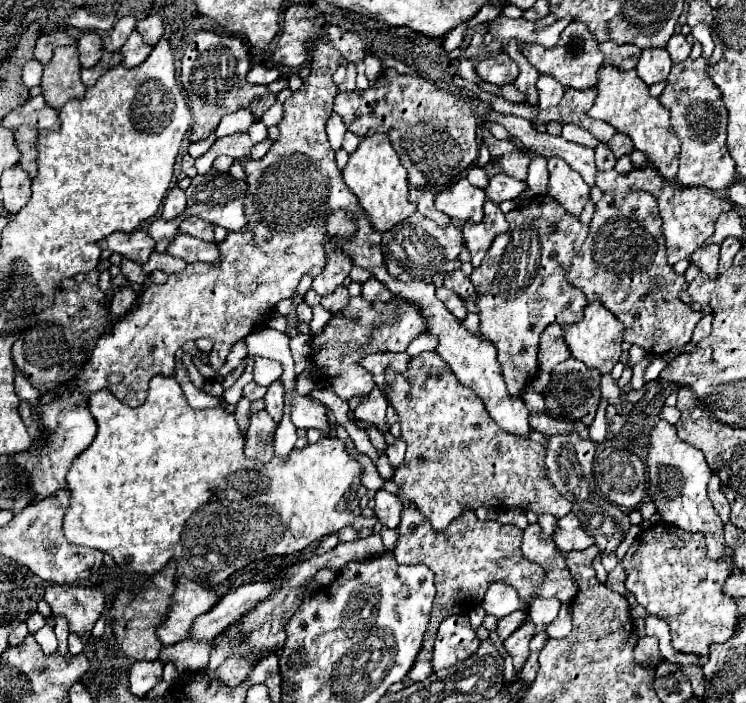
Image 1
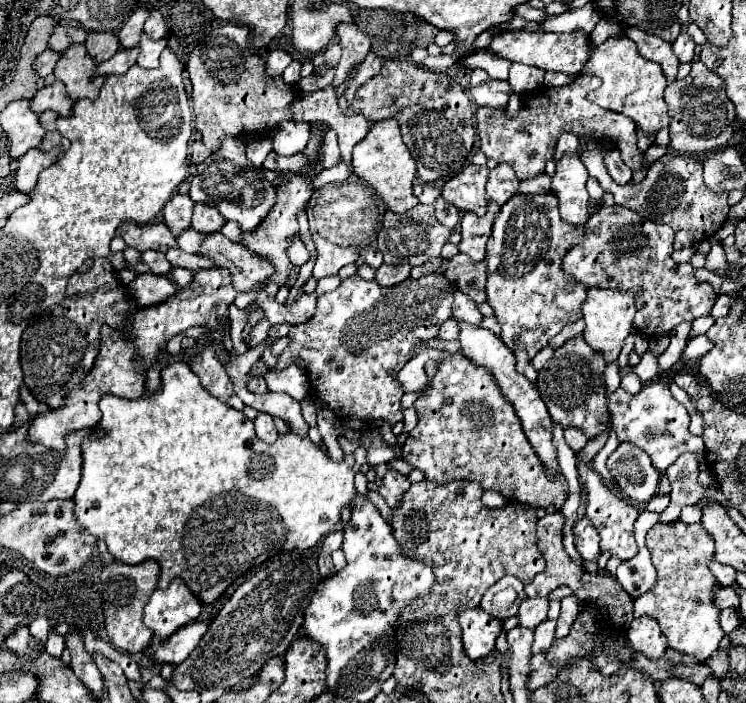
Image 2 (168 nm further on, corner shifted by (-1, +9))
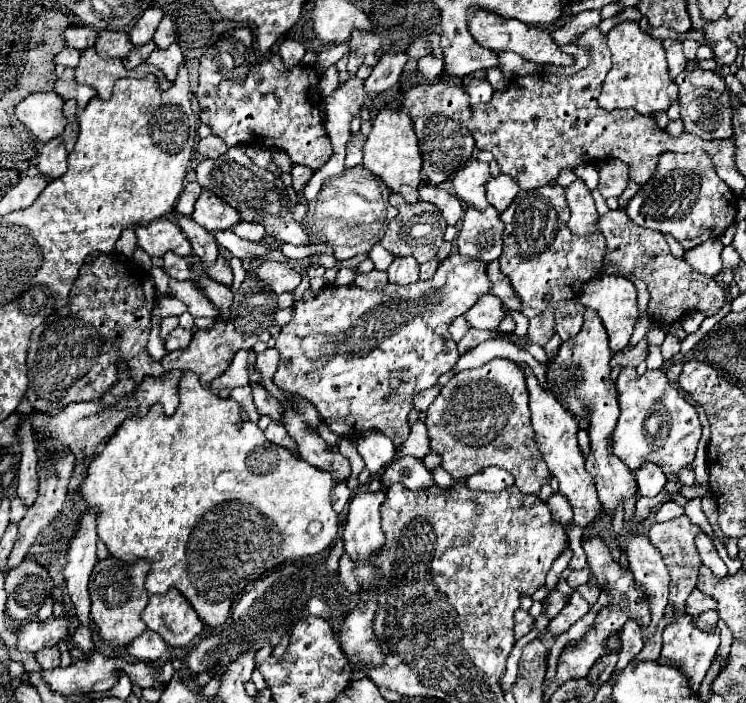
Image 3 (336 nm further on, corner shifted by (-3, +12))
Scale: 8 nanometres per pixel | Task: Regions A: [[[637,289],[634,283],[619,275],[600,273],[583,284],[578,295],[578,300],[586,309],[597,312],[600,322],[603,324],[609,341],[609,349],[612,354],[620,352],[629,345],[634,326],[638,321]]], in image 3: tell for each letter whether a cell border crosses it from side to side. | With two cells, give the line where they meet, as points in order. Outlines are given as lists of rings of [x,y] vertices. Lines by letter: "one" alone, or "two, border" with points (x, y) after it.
A: one

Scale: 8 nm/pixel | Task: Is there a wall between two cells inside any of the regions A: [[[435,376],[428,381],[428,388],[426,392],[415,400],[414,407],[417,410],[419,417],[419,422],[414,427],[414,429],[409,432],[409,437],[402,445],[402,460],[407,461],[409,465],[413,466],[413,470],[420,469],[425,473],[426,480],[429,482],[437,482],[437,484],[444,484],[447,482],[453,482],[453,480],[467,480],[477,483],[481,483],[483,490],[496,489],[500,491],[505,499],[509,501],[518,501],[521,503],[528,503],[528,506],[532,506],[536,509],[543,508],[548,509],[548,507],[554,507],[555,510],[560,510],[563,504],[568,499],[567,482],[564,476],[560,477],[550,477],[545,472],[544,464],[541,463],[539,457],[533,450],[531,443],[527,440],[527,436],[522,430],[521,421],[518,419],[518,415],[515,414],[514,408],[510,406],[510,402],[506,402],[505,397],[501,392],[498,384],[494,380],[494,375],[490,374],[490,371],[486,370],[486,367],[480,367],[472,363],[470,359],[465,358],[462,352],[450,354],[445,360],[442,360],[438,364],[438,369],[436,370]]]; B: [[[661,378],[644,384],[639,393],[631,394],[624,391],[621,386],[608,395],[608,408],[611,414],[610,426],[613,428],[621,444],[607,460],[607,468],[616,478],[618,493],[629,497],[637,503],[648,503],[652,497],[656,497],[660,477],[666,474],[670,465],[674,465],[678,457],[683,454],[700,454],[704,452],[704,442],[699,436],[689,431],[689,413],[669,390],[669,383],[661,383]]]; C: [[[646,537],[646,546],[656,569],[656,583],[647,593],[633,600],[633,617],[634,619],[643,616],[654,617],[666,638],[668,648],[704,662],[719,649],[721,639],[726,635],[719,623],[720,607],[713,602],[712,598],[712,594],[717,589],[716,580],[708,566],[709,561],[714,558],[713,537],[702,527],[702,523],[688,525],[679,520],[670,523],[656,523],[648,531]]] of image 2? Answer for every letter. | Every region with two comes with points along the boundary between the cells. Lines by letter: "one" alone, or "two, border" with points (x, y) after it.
A: one
B: two, border (621, 443), (627, 441), (638, 446), (650, 458), (654, 467), (661, 474)
C: one

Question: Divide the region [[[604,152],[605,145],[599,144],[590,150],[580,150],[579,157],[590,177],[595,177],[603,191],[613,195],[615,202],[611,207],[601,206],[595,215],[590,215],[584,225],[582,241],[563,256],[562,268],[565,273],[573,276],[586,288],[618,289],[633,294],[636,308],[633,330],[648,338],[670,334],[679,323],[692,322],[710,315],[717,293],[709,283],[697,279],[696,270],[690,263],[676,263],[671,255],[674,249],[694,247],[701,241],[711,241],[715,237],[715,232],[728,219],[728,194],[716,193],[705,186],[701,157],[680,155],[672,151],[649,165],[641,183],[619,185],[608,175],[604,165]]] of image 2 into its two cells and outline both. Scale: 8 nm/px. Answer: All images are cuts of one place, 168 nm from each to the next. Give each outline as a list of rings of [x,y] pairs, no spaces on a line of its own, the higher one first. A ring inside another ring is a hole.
[[[603,144],[590,150],[580,150],[579,157],[590,177],[595,177],[604,192],[613,195],[614,205],[636,211],[646,220],[669,225],[675,233],[674,249],[694,247],[706,239],[711,241],[715,237],[715,232],[727,221],[730,211],[728,194],[716,193],[705,186],[701,157],[669,151],[649,165],[641,183],[619,185],[608,175],[604,165],[604,152]]]
[[[620,205],[601,206],[600,208],[595,215],[590,215],[584,225],[582,241],[563,256],[562,268],[565,273],[573,276],[586,288],[618,289],[633,294],[636,308],[633,330],[645,334],[648,338],[670,334],[679,323],[692,322],[694,319],[711,314],[718,297],[717,293],[713,291],[709,283],[697,279],[696,270],[690,263],[676,263],[671,259],[675,233],[669,225],[646,220],[636,211]]]

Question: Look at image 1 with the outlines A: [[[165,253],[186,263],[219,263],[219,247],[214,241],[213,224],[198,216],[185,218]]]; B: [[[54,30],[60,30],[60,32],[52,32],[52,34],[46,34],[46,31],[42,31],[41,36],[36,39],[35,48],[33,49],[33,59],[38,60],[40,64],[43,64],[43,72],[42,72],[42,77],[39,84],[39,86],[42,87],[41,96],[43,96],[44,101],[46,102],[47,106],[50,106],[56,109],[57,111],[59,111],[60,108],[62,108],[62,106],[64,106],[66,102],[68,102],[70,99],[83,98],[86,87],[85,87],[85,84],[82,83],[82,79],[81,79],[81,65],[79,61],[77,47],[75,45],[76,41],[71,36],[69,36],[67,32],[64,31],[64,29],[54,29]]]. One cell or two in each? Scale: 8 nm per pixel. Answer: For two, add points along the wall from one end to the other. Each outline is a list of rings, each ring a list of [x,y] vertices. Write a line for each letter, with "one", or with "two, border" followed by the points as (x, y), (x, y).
A: two, border (179, 233), (187, 233), (200, 239), (213, 241)
B: two, border (74, 45), (59, 45), (52, 52), (48, 62), (43, 65)

